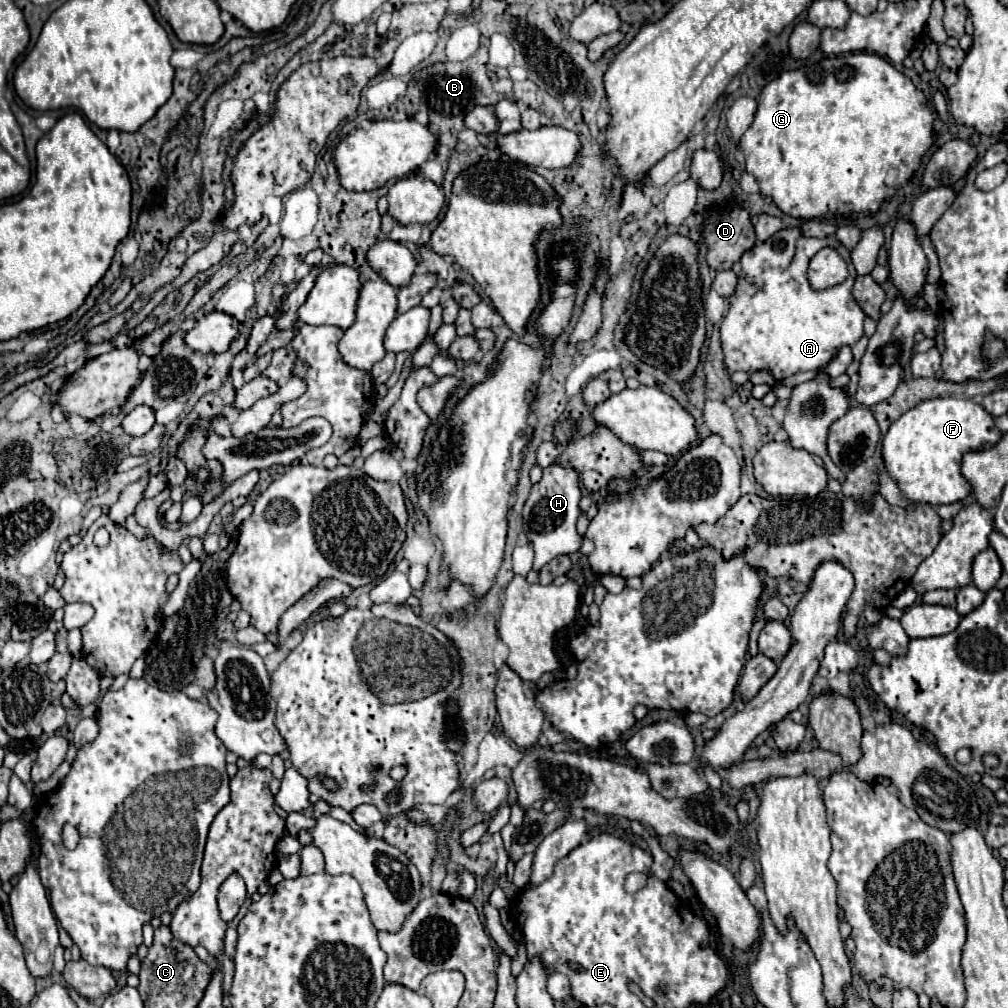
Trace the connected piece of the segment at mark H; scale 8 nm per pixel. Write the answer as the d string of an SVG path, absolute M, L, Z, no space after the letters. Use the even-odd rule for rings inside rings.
M549 465L547 469L543 469L543 479L533 485L523 509L525 535L535 549L535 571L539 571L547 561L557 555L571 555L579 551L583 541L583 537L575 531L575 523L579 517L579 499L579 475L573 469L563 469L561 465Z

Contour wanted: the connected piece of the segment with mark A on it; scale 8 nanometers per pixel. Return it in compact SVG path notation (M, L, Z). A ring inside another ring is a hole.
M801 236L797 241L795 257L793 257L791 265L783 271L769 273L769 271L759 271L757 267L753 269L751 267L751 251L743 253L741 265L743 265L743 273L739 277L737 291L731 297L729 311L721 323L721 347L723 347L723 355L725 355L725 365L729 367L729 371L741 369L741 371L753 373L757 369L765 369L775 379L785 379L785 377L791 377L801 371L821 369L837 353L839 347L855 345L863 337L865 313L861 311L861 307L855 303L855 299L851 295L851 287L855 281L855 267L849 261L849 251L837 239L833 239L833 237L807 239L807 237ZM825 247L833 247L837 253L841 253L843 259L847 259L849 277L841 285L835 285L827 291L813 291L809 285L809 279L807 279L809 262L817 251L821 251Z

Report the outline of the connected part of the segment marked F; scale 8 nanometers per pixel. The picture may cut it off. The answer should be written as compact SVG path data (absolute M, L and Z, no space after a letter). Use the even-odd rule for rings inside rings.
M937 397L937 399L921 401L919 405L905 411L897 421L891 423L887 435L883 437L883 461L889 477L897 481L899 489L909 501L927 503L927 505L961 503L971 495L971 485L961 475L963 455L993 447L1001 441L1001 437L1003 433L997 429L995 419L979 403L973 403L969 399L955 399L955 397Z

